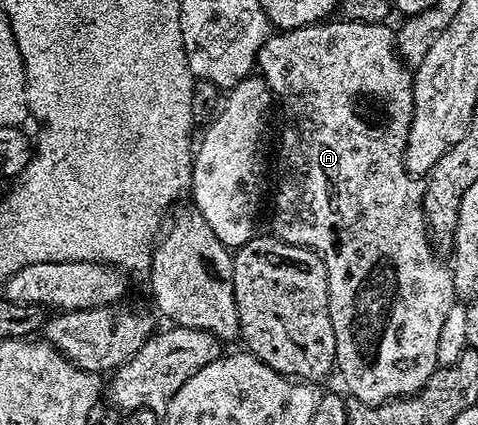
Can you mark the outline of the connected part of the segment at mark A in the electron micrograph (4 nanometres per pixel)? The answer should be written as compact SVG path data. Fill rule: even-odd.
M331 19L326 23L320 23L318 25L306 25L300 29L279 31L274 35L268 36L267 42L259 48L259 56L257 58L258 72L261 74L266 85L271 88L274 100L277 102L277 109L283 112L283 134L279 137L279 182L275 185L275 214L271 217L271 225L275 229L272 230L274 236L280 237L285 243L304 245L305 248L313 249L322 256L323 262L325 263L325 271L327 272L327 282L329 283L329 315L333 319L337 373L343 376L343 381L347 384L348 390L346 389L346 392L348 394L351 392L350 396L354 398L354 400L365 403L366 405L384 405L385 402L393 401L396 397L410 397L412 393L416 393L418 389L425 387L427 380L435 374L436 369L440 368L440 363L437 359L437 339L441 339L441 327L445 323L445 315L449 315L449 311L457 303L455 284L453 283L450 264L448 264L446 260L442 261L442 259L435 254L437 249L432 242L430 232L427 228L427 220L425 219L425 211L423 210L424 182L420 180L416 174L409 172L403 162L405 147L409 139L409 127L413 119L413 91L411 90L413 73L405 64L403 58L399 56L399 50L395 47L395 33L389 26L390 24L387 23L374 25L373 23L357 23L356 21Z

